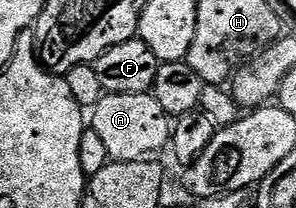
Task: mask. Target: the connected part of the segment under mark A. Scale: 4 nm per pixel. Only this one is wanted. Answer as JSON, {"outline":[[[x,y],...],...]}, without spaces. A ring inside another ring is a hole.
{"outline":[[[154,92],[149,93],[104,93],[102,99],[90,110],[89,125],[101,135],[101,139],[108,149],[111,161],[142,161],[155,155],[158,149],[168,148],[171,131],[173,128],[172,118],[157,103]]]}

